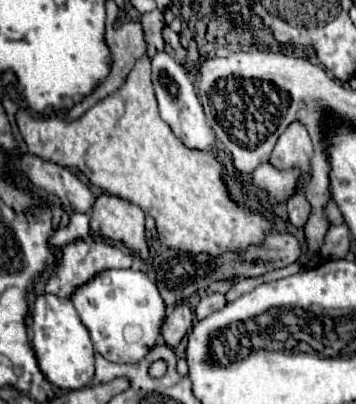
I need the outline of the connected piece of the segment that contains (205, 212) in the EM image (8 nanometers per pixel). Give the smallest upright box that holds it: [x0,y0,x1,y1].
[16,54,270,256]

